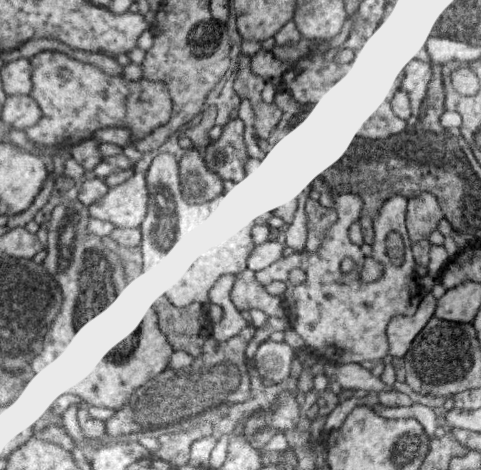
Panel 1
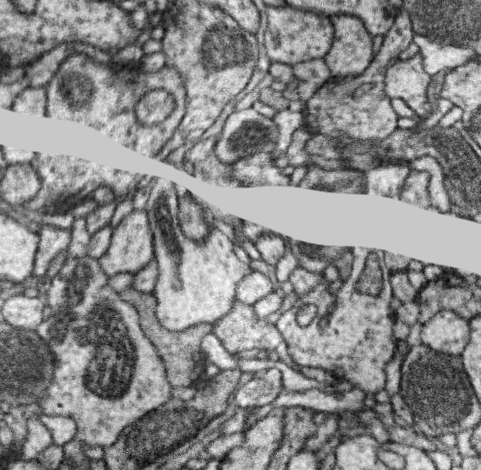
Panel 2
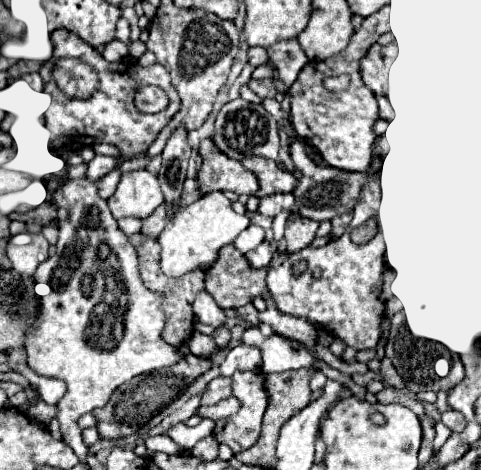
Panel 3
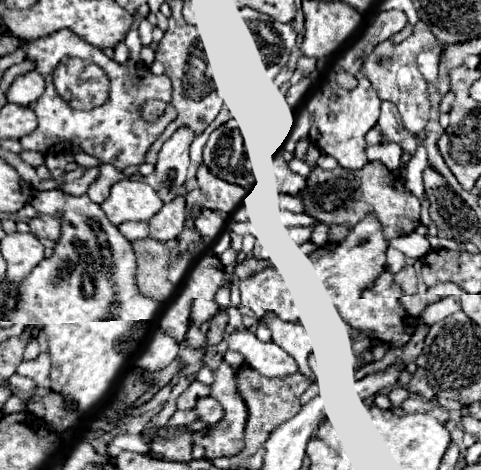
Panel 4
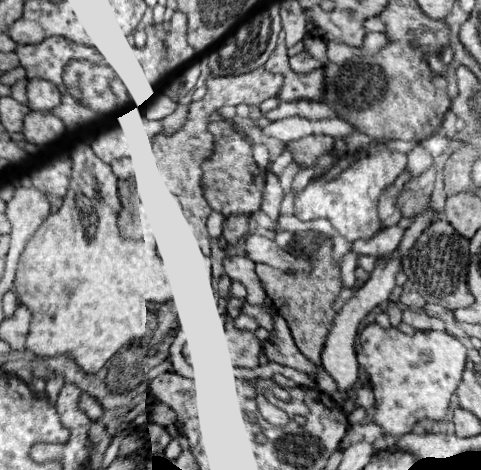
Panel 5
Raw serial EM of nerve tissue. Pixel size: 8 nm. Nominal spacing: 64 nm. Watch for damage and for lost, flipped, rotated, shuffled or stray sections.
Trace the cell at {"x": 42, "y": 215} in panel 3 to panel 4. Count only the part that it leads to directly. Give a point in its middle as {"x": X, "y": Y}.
{"x": 26, "y": 215}

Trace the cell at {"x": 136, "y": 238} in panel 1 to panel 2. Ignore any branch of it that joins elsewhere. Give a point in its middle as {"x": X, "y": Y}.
{"x": 145, "y": 281}

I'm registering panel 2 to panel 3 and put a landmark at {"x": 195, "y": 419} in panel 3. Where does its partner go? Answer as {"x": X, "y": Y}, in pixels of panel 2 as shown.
{"x": 204, "y": 458}

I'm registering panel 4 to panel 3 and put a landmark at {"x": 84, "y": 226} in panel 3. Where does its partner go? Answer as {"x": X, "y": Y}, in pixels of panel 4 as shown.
{"x": 79, "y": 232}

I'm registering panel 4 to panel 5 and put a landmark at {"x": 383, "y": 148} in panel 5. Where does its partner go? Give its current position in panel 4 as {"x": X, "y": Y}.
{"x": 359, "y": 243}

